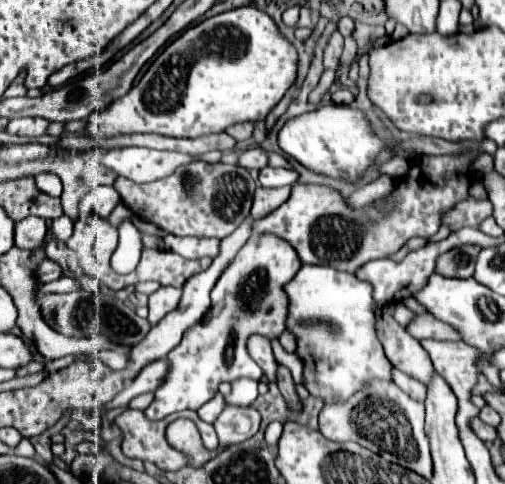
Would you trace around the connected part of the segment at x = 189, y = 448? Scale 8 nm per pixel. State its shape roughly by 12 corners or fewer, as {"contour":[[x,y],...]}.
{"contour":[[175,420],[166,441],[188,457],[188,467],[202,467],[228,445],[203,446],[195,424]]}

